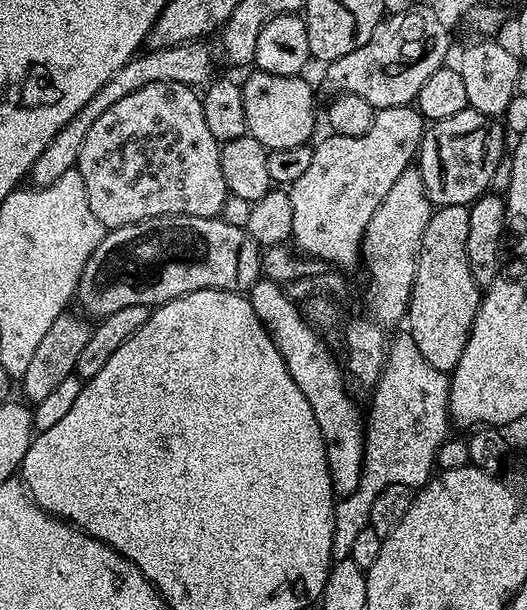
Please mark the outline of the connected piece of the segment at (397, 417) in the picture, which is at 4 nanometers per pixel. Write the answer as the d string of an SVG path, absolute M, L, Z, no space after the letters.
M400 330L393 340L391 337L386 348L384 368L371 389L372 409L366 412L364 465L358 490L349 496L339 497L332 510L333 561L351 557L354 538L358 538L358 533L368 527L370 506L374 506L374 498L378 498L386 486L404 484L419 490L432 479L439 448L450 436L449 383L449 373L434 370L434 366L422 358L407 330Z

